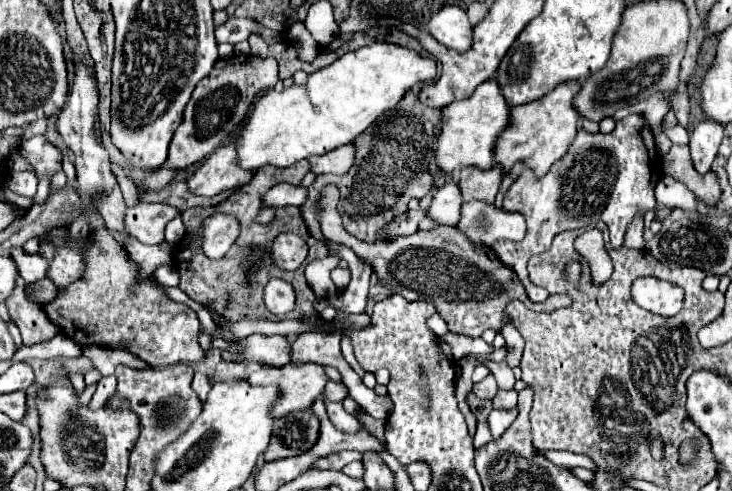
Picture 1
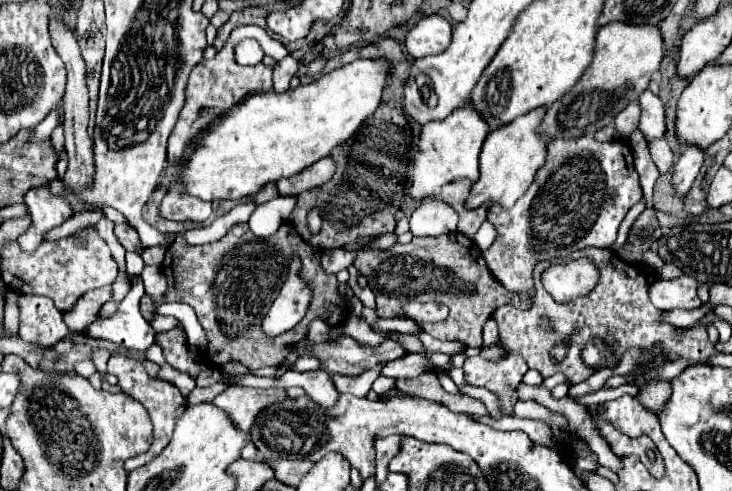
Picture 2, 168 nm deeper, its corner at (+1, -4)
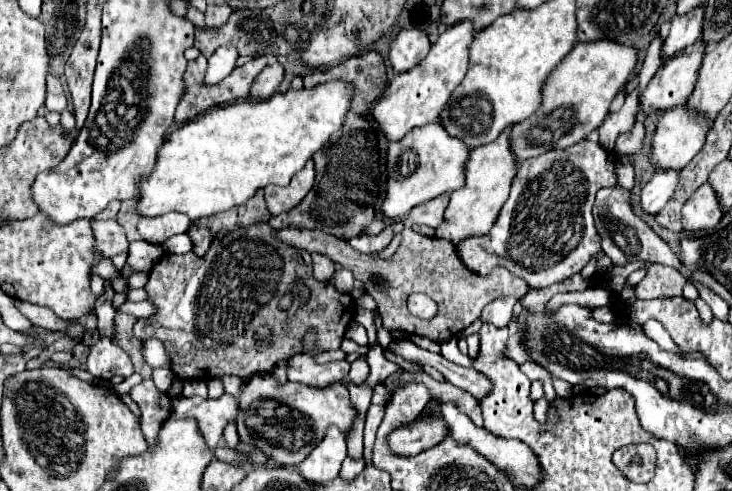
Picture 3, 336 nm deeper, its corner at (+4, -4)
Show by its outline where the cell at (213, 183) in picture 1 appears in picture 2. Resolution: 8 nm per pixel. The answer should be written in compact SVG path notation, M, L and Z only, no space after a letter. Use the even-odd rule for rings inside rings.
M168 192L164 200L158 206L160 216L174 222L204 222L212 214L212 204L202 202L194 196L180 194L180 192Z

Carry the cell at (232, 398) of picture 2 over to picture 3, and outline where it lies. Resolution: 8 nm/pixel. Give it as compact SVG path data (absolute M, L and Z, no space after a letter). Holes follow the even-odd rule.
M223 394L221 398L181 398L173 400L173 416L175 418L187 418L193 416L199 422L199 430L203 432L203 438L207 446L215 448L219 440L223 438L223 430L229 422L235 422L239 404L235 396Z

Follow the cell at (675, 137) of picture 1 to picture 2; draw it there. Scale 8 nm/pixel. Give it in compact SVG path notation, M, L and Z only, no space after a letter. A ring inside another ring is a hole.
M648 88L640 94L640 130L646 138L664 138L664 104Z

